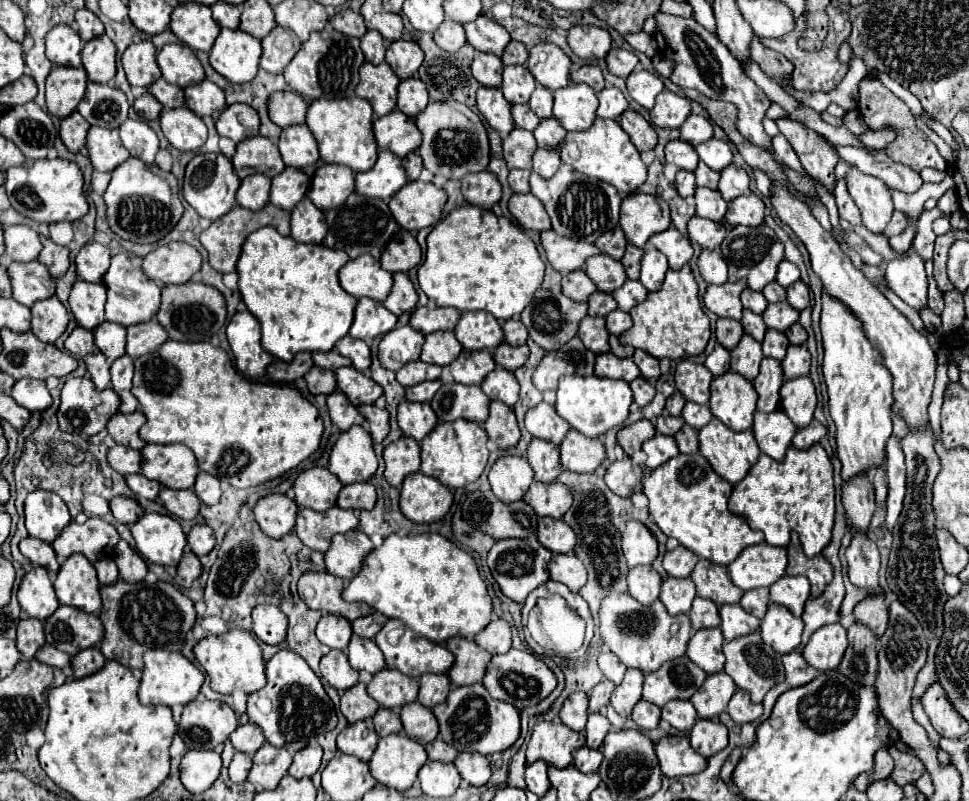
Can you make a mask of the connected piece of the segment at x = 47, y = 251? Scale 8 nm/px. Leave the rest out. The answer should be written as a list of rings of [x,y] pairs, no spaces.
[[[41,236],[41,244],[43,244],[43,250],[41,250],[41,254],[39,254],[37,260],[43,262],[43,264],[49,268],[49,272],[51,272],[53,278],[65,276],[65,272],[67,272],[69,266],[71,266],[69,248],[57,246],[53,240],[49,240],[49,238],[45,238],[45,236]]]

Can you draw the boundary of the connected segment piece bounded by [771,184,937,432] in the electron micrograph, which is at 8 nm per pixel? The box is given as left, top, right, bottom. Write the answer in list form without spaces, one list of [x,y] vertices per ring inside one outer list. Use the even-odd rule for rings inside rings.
[[[773,184],[771,202],[781,222],[785,222],[797,234],[797,238],[805,244],[811,256],[811,268],[821,278],[825,290],[831,292],[831,296],[841,298],[841,302],[849,306],[851,312],[855,312],[855,316],[863,322],[865,334],[869,334],[869,338],[875,340],[875,344],[879,346],[883,354],[883,362],[893,374],[893,398],[895,398],[893,414],[899,414],[911,432],[923,428],[929,422],[927,408],[931,404],[933,384],[937,378],[937,356],[929,340],[923,334],[919,334],[911,326],[911,322],[853,266],[849,256],[841,252],[841,246],[837,244],[837,240],[829,232],[825,232],[821,224],[815,220],[807,204],[793,198],[779,184]]]

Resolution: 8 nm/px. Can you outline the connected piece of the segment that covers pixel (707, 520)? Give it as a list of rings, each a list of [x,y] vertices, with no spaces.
[[[701,452],[675,456],[655,468],[643,482],[643,492],[649,498],[649,514],[663,534],[677,538],[681,546],[697,556],[723,566],[729,566],[743,548],[763,542],[763,534],[753,532],[743,516],[729,512],[727,500],[731,488],[727,480],[713,472]]]

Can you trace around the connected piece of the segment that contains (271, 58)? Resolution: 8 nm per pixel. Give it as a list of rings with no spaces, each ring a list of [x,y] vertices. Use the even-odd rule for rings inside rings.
[[[275,26],[269,36],[261,40],[263,54],[259,66],[269,74],[281,74],[281,70],[293,60],[301,42],[287,28]]]

